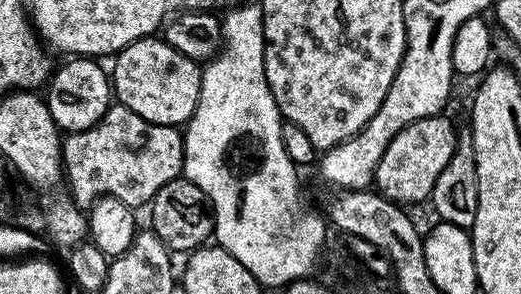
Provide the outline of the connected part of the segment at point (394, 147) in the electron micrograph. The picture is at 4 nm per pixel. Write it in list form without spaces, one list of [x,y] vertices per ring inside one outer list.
[[[445,115],[419,119],[395,139],[391,139],[391,147],[383,151],[383,159],[379,159],[379,167],[375,174],[376,188],[390,201],[406,203],[405,201],[421,201],[430,196],[435,187],[435,179],[439,179],[443,167],[447,167],[447,159],[455,155],[459,129],[456,129]]]

